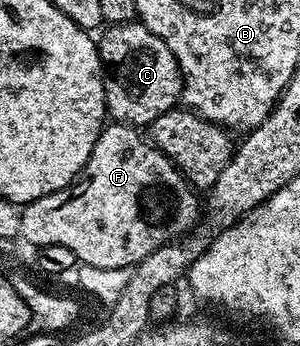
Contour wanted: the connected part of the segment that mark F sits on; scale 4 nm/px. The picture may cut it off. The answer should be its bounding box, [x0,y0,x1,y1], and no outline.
[19,122,202,269]

